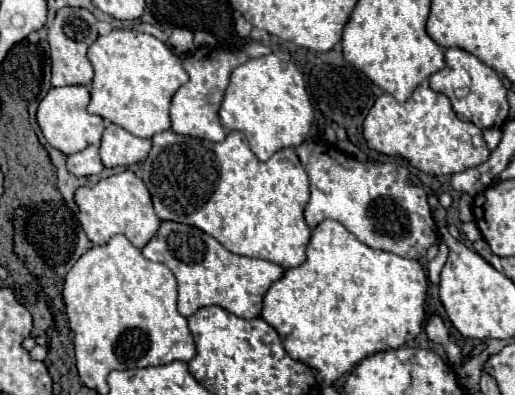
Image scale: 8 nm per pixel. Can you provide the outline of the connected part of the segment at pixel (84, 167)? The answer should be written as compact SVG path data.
M87 146L81 152L69 154L67 156L67 170L75 176L93 176L93 174L101 174L103 166L101 166L101 158L99 158L99 150L97 146Z

